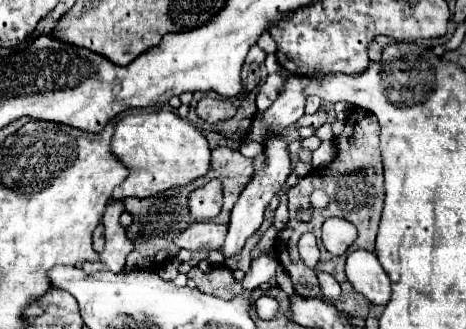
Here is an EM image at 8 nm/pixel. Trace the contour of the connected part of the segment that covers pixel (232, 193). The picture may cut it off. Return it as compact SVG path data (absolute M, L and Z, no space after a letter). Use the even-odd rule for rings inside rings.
M223 145L211 151L211 161L217 161L211 169L217 169L217 179L223 183L223 207L215 221L229 223L229 213L241 191L247 187L247 181L253 177L253 167L251 161L239 151Z

